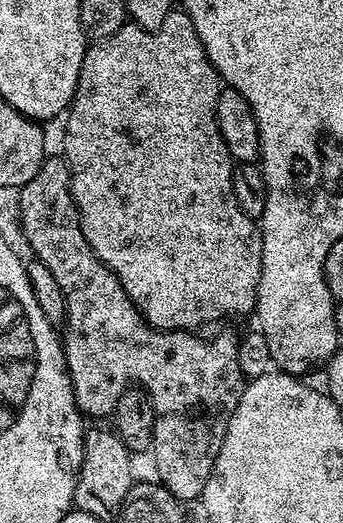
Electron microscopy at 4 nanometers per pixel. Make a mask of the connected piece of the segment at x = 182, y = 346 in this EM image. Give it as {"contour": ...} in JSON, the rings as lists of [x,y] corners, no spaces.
{"contour":[[[47,156],[40,167],[40,171],[36,171],[36,175],[32,175],[32,179],[28,179],[28,183],[24,183],[22,188],[17,190],[16,197],[18,197],[18,217],[22,220],[22,233],[26,236],[26,241],[30,244],[31,251],[34,252],[31,254],[33,254],[37,261],[44,263],[44,267],[48,267],[48,271],[52,271],[52,276],[56,278],[56,284],[59,285],[60,291],[64,295],[64,307],[66,308],[64,330],[66,329],[66,337],[64,333],[64,336],[61,338],[62,353],[66,356],[66,369],[70,373],[70,382],[74,384],[74,398],[78,404],[78,409],[87,418],[109,418],[111,414],[113,414],[116,403],[127,389],[133,385],[141,387],[146,396],[150,398],[150,402],[154,408],[154,443],[152,446],[152,454],[154,453],[154,469],[158,472],[157,480],[177,501],[183,503],[189,503],[189,501],[197,502],[202,496],[210,474],[214,472],[216,455],[220,455],[220,443],[224,443],[224,435],[228,431],[228,423],[240,403],[244,376],[242,377],[242,361],[238,358],[237,339],[230,333],[222,333],[219,337],[212,338],[211,341],[205,341],[204,338],[198,337],[202,335],[195,335],[190,331],[183,331],[181,329],[171,329],[169,331],[153,329],[153,327],[144,320],[140,315],[140,311],[132,303],[132,299],[128,299],[124,287],[120,287],[120,279],[116,279],[114,272],[94,254],[92,247],[88,247],[88,239],[84,239],[84,231],[80,227],[78,208],[72,199],[72,191],[70,190],[70,167],[61,156]]]}

